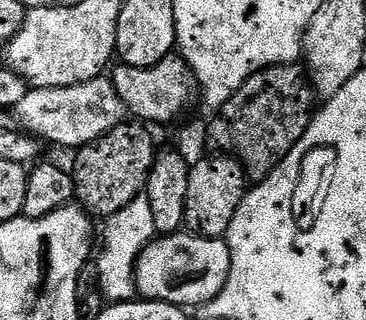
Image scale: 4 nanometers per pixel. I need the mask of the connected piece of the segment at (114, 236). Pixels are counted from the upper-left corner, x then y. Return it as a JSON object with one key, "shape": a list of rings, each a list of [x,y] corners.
{"shape":[[[145,194],[137,196],[124,210],[105,217],[106,229],[102,232],[102,253],[98,256],[98,284],[103,297],[110,302],[130,302],[135,299],[136,285],[134,270],[138,267],[138,257],[155,239],[152,222],[152,206],[148,206]]]}

